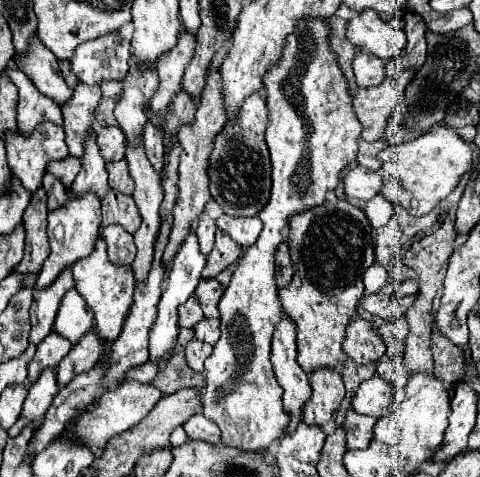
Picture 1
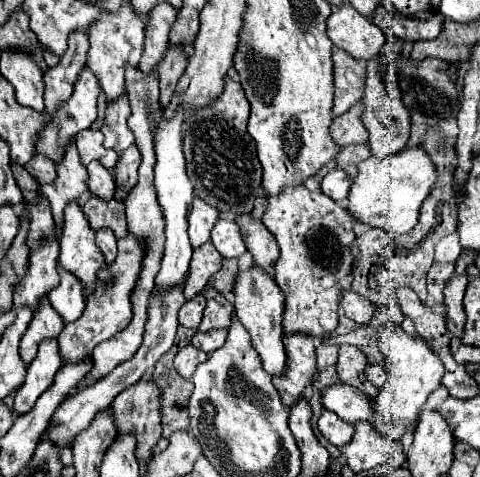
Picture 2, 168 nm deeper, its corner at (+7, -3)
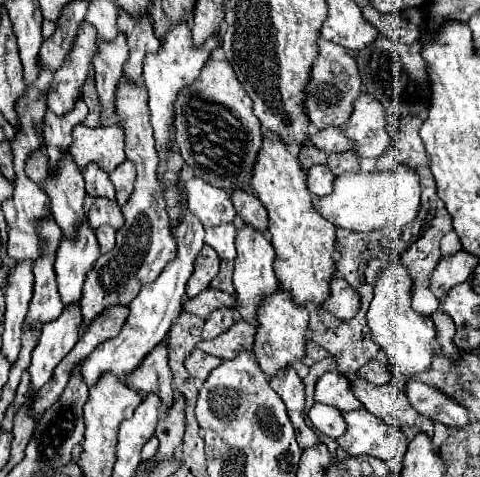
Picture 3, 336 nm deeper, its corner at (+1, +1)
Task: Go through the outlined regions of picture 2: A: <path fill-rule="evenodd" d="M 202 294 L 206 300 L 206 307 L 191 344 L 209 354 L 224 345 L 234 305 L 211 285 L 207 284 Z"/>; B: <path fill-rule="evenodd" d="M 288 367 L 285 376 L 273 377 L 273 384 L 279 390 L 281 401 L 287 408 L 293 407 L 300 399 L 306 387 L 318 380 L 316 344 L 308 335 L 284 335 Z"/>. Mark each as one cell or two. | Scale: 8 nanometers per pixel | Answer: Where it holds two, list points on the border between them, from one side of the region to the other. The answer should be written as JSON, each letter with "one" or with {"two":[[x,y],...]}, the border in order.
{"A":{"two":[[226,328],[209,328],[203,331],[196,331]]},"B":"one"}

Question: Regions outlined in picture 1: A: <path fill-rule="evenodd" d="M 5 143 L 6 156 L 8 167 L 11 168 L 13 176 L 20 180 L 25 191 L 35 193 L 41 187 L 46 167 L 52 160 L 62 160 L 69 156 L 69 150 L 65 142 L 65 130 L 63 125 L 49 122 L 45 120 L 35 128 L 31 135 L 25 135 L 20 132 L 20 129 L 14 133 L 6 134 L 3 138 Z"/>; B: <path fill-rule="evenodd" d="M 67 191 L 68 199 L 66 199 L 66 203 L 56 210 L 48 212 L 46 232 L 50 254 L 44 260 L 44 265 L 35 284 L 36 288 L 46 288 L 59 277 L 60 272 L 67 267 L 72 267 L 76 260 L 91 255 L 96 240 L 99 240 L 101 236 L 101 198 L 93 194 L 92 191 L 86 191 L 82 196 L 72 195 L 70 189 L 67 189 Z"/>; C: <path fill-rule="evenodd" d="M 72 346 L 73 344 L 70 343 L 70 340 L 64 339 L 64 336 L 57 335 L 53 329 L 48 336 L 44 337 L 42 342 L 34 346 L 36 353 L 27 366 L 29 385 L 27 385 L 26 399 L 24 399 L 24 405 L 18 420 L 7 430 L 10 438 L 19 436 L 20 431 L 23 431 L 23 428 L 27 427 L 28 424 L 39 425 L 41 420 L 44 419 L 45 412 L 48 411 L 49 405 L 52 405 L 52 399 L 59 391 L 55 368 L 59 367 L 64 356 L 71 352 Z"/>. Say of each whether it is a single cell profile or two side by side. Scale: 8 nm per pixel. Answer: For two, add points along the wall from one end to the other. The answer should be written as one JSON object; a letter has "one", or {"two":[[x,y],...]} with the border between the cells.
{"A":"one","B":"one","C":{"two":[[54,370],[46,369],[34,382],[29,383]]}}

